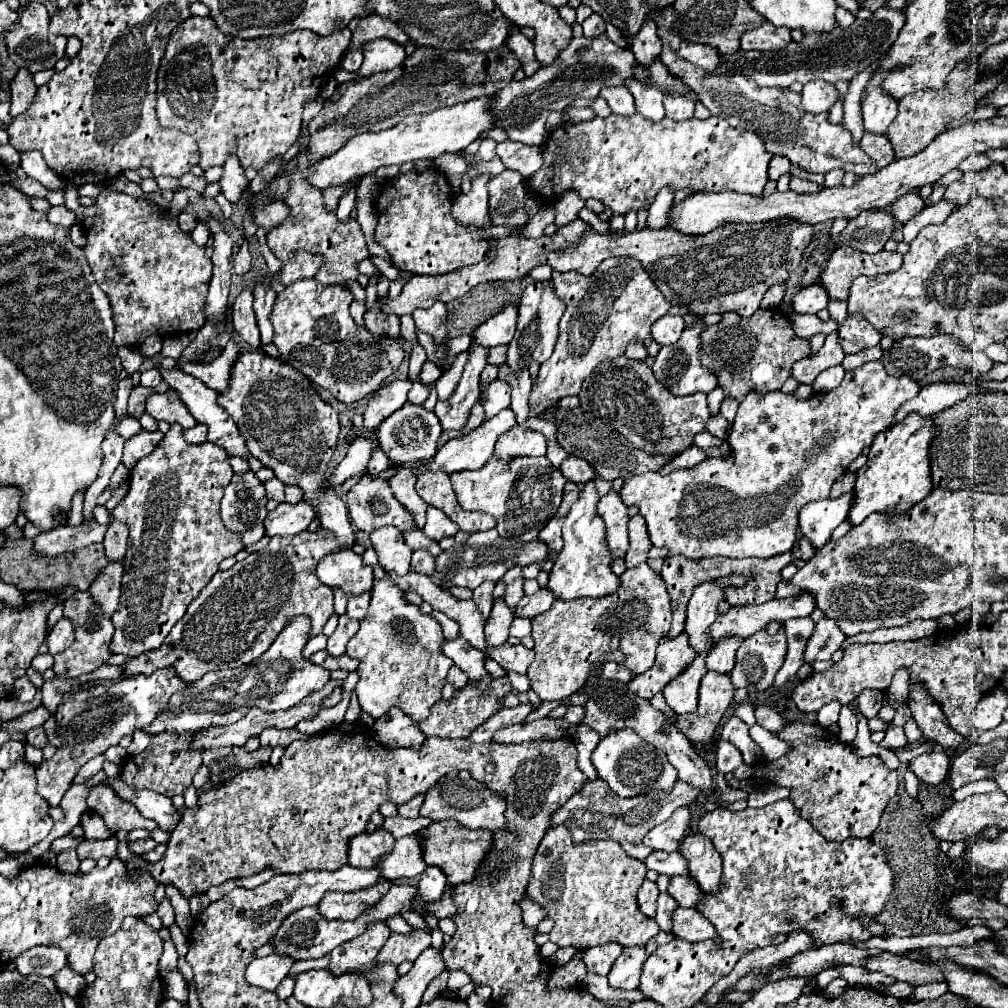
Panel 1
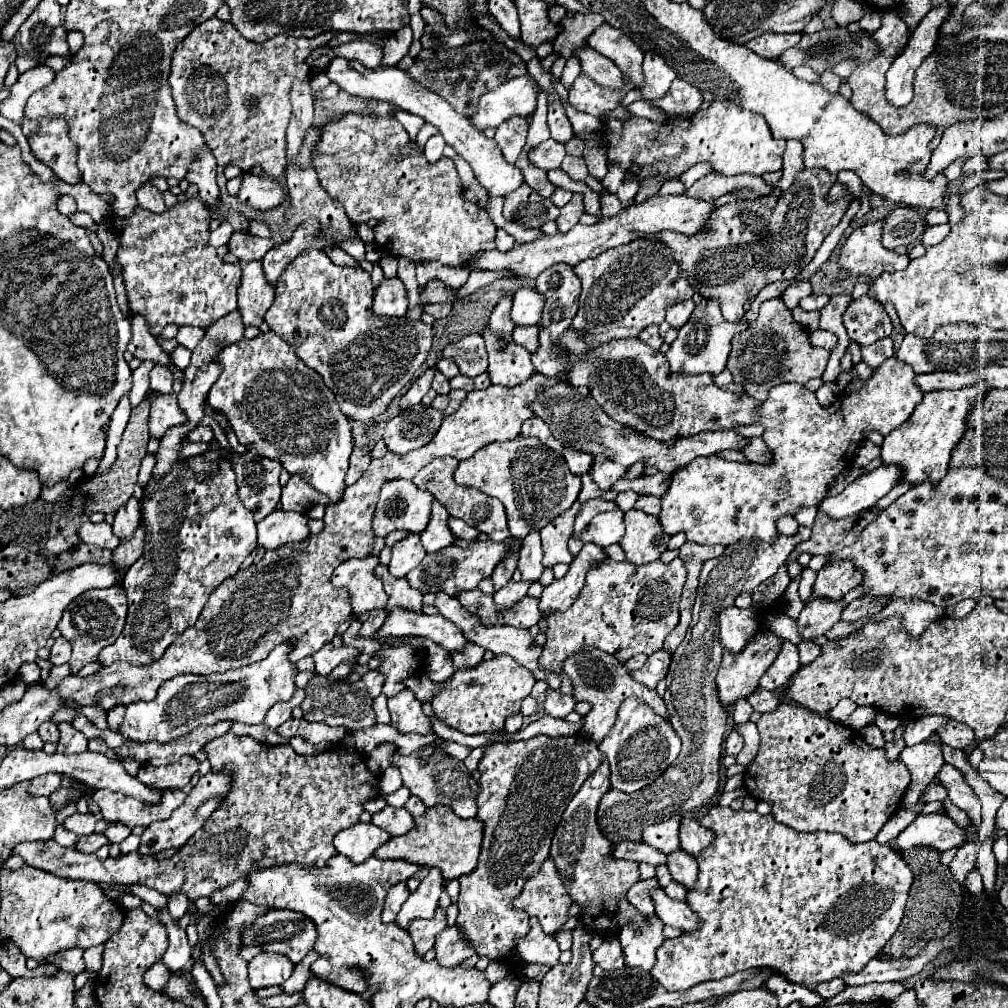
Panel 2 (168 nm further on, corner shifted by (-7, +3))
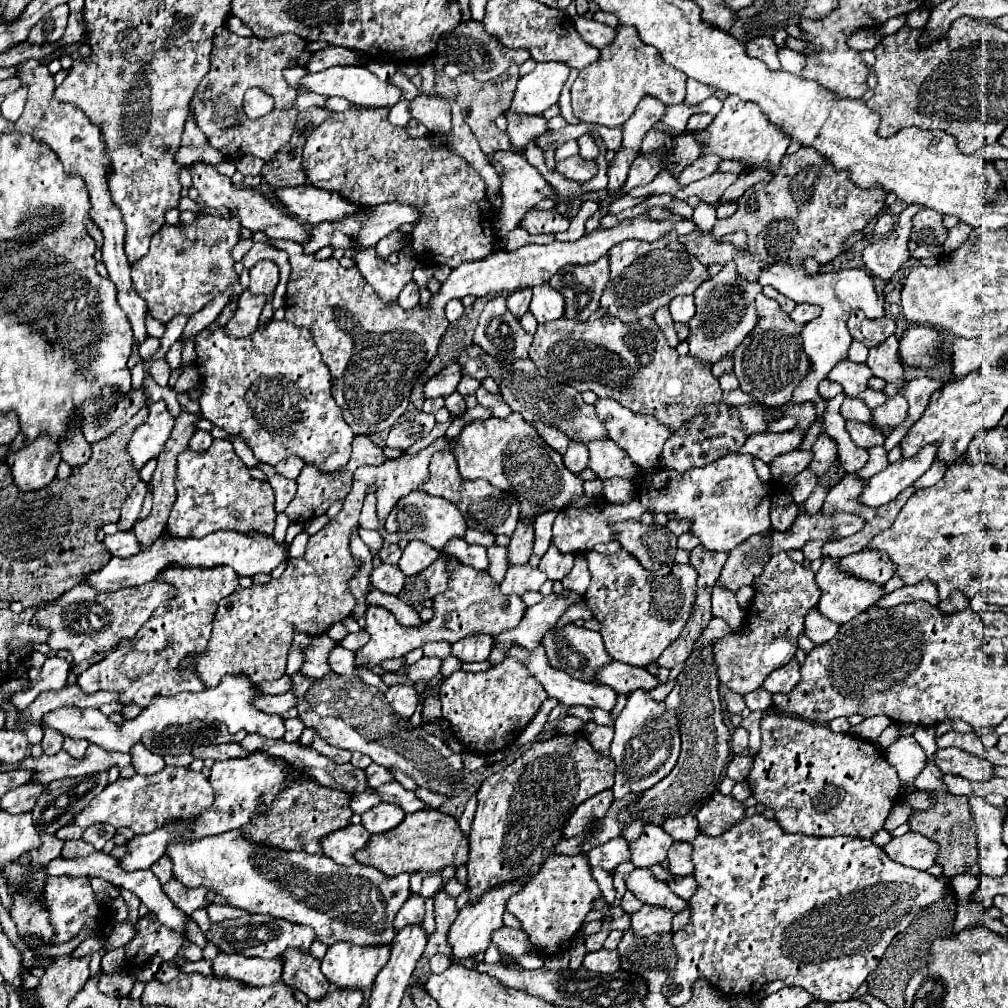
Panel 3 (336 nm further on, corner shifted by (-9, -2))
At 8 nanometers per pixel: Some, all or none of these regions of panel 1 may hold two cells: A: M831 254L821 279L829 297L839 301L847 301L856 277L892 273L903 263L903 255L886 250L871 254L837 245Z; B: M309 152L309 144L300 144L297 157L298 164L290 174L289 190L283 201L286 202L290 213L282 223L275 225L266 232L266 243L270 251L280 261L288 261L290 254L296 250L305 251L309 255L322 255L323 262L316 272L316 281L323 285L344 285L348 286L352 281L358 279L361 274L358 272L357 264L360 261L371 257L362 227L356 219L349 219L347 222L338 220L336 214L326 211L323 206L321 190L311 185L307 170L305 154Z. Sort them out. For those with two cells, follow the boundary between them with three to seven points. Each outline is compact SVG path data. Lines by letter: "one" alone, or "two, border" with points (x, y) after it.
A: one
B: one

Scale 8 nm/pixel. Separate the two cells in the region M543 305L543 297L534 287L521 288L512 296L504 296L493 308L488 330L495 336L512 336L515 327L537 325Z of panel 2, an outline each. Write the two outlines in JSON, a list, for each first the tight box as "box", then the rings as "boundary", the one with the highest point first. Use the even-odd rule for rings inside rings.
[{"box":[510,287,543,327],"boundary":[[[534,287],[521,288],[512,295],[510,319],[515,327],[534,326],[541,320],[543,297]]]},{"box":[488,296,513,336],"boundary":[[[504,296],[497,306],[493,308],[493,312],[490,313],[488,321],[488,330],[495,336],[512,336],[513,325],[512,319],[510,319],[510,310],[512,307],[512,296]]]}]

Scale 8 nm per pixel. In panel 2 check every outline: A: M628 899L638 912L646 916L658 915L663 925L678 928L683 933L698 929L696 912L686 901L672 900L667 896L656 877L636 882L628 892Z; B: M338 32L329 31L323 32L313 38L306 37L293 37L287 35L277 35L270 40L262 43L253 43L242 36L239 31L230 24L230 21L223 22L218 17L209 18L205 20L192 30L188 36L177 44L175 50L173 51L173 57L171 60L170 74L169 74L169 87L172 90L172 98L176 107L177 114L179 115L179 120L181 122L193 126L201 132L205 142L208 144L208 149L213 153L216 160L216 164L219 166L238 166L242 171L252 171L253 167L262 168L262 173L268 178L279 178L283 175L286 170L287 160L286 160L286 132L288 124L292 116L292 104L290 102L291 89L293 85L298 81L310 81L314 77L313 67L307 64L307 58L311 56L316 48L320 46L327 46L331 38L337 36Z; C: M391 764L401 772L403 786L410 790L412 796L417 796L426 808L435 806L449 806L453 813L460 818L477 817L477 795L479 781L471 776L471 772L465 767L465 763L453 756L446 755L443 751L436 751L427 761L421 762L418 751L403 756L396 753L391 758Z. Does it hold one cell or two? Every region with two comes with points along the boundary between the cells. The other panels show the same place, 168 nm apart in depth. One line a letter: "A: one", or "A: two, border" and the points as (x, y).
A: two, border (660, 887), (651, 893), (656, 914)
B: one
C: one

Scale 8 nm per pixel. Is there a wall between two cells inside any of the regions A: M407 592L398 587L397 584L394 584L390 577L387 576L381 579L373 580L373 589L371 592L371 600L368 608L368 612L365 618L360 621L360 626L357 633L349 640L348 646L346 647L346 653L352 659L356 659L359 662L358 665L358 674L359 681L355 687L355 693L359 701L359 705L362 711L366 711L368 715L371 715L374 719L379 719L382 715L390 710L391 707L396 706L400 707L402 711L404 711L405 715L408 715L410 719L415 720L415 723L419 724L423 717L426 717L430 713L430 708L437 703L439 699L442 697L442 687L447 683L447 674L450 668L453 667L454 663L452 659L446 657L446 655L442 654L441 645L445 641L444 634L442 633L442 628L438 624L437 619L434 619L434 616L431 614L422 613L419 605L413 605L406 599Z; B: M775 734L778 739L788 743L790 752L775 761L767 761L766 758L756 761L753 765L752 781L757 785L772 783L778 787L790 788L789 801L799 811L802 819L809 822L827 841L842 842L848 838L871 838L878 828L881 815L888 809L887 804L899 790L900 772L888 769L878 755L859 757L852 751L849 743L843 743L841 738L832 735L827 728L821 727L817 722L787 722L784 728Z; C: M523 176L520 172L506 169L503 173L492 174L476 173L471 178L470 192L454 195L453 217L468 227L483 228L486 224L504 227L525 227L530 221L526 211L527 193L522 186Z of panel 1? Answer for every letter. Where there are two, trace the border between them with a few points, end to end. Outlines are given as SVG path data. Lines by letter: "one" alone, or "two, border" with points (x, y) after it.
A: one
B: one
C: two, border (493, 176), (486, 186), (488, 193), (487, 213), (491, 223)

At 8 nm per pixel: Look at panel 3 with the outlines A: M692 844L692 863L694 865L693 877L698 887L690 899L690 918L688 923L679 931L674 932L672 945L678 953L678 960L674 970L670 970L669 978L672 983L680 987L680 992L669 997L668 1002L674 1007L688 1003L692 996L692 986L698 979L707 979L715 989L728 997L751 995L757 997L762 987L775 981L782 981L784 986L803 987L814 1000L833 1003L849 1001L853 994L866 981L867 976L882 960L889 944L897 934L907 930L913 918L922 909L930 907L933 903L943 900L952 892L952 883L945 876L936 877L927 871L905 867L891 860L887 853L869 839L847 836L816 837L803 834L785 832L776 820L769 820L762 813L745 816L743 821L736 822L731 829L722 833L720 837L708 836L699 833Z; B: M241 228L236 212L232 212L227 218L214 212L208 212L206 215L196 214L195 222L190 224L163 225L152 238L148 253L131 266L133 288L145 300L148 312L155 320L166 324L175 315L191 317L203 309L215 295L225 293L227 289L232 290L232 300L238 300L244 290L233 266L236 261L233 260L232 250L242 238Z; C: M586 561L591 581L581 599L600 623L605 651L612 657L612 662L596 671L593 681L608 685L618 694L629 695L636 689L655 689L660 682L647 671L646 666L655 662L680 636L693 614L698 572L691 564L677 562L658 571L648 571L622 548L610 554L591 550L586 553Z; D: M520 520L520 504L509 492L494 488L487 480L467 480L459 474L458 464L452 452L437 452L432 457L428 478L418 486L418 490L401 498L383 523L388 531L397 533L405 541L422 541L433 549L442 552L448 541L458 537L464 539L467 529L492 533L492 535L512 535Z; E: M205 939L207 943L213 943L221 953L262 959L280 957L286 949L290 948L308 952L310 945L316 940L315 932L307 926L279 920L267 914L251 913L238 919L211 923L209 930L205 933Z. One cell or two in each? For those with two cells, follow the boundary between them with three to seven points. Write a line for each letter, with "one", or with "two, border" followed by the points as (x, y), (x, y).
A: one
B: one
C: two, border (612, 660), (629, 664), (645, 667)
D: two, border (417, 491), (427, 492), (448, 499), (464, 518), (467, 528)
E: one

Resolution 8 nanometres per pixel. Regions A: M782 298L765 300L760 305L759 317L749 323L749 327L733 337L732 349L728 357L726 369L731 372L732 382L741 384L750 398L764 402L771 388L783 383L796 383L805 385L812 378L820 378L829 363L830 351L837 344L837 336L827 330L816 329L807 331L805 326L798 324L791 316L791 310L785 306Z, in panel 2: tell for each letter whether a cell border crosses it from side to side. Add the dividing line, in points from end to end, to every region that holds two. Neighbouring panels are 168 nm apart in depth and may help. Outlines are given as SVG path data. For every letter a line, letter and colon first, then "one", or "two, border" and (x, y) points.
A: two, border (808, 331), (807, 336), (812, 345), (824, 347), (829, 351)

